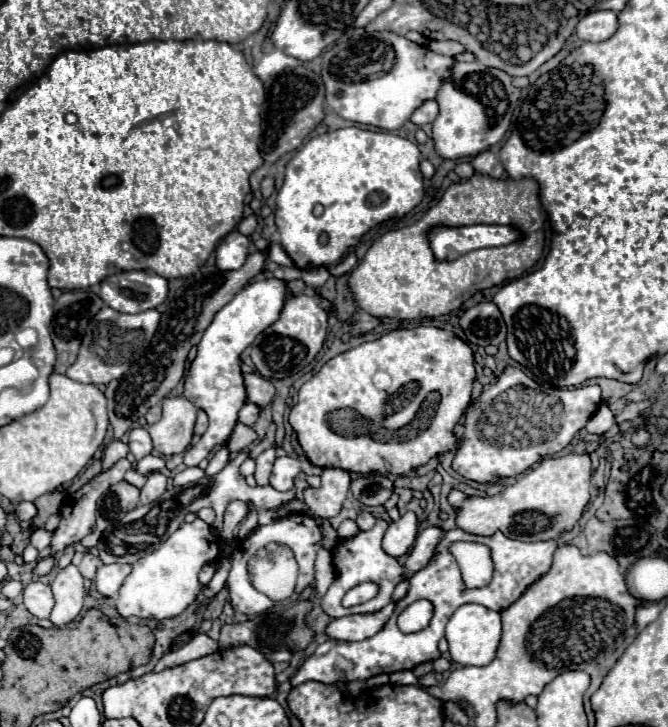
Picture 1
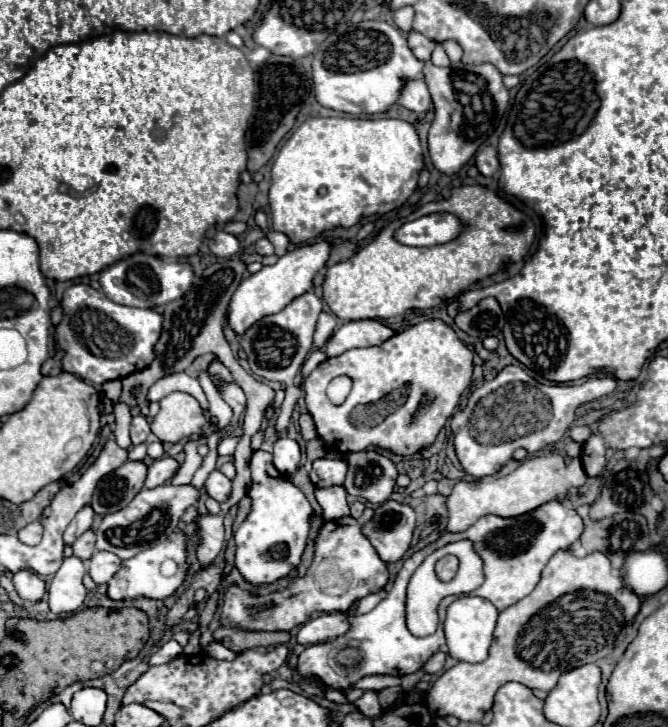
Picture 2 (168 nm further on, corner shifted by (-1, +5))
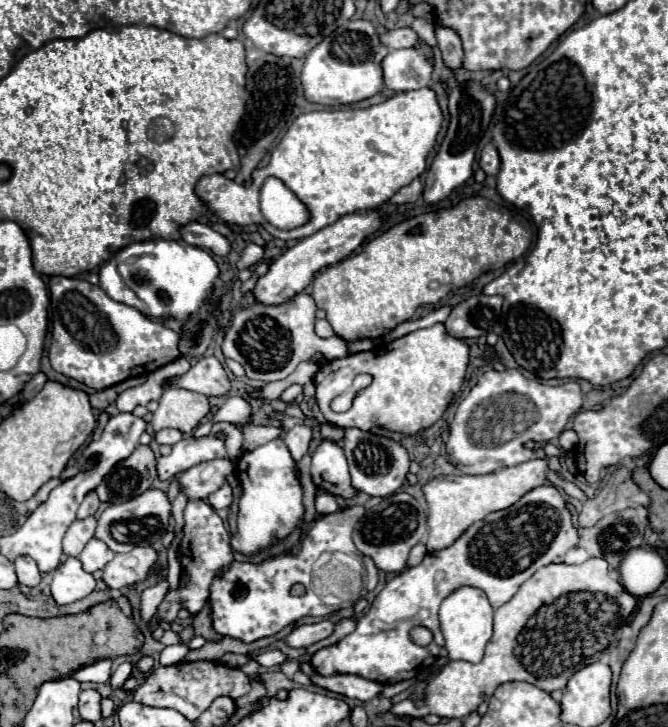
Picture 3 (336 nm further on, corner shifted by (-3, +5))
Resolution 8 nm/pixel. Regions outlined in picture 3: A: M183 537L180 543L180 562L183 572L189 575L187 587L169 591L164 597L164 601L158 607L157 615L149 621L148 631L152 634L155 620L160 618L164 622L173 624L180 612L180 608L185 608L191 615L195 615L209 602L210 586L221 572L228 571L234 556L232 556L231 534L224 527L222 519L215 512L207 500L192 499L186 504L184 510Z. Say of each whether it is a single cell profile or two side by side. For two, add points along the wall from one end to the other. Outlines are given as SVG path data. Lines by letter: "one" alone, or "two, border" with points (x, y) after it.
A: one

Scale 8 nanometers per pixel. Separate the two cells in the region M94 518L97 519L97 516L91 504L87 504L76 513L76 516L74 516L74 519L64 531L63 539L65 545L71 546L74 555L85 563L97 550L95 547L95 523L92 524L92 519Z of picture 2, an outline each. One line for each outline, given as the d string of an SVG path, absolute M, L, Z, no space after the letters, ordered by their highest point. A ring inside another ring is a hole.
M87 504L85 507L82 507L71 523L69 523L68 528L64 531L64 542L65 545L71 546L74 543L74 540L78 538L79 535L82 535L83 531L87 531L88 528L94 527L95 523L92 524L92 519L97 516L93 511L91 504Z
M94 527L88 528L87 531L83 531L82 535L79 535L78 538L74 540L74 543L71 545L72 551L76 557L86 563L92 554L94 554L97 550L95 547L95 542L95 529Z

